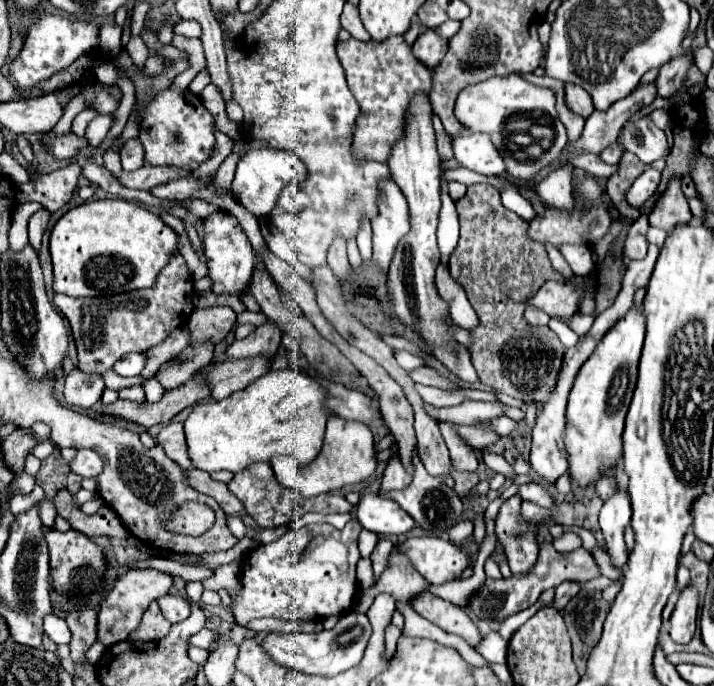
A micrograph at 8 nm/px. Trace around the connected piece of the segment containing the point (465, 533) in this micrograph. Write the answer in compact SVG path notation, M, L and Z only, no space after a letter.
M462 520L449 530L449 538L456 545L462 545L472 535L474 524L471 520Z

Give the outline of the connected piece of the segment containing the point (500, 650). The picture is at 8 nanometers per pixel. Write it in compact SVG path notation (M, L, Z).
M490 632L484 642L476 648L490 664L506 664L506 654L508 654L508 642L502 640L496 632Z

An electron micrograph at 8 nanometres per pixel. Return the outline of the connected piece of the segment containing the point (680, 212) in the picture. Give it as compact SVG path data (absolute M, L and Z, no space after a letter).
M672 180L668 190L658 198L654 210L648 216L650 226L660 228L664 232L672 232L676 226L688 224L692 220L692 212L688 208L688 200L680 190L680 182Z

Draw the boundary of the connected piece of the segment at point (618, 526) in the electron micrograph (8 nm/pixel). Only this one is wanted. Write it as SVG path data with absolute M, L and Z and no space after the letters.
M618 492L608 498L600 510L600 530L606 540L606 552L610 554L612 566L624 570L628 564L628 548L624 544L624 528L630 524L630 498L626 492Z

